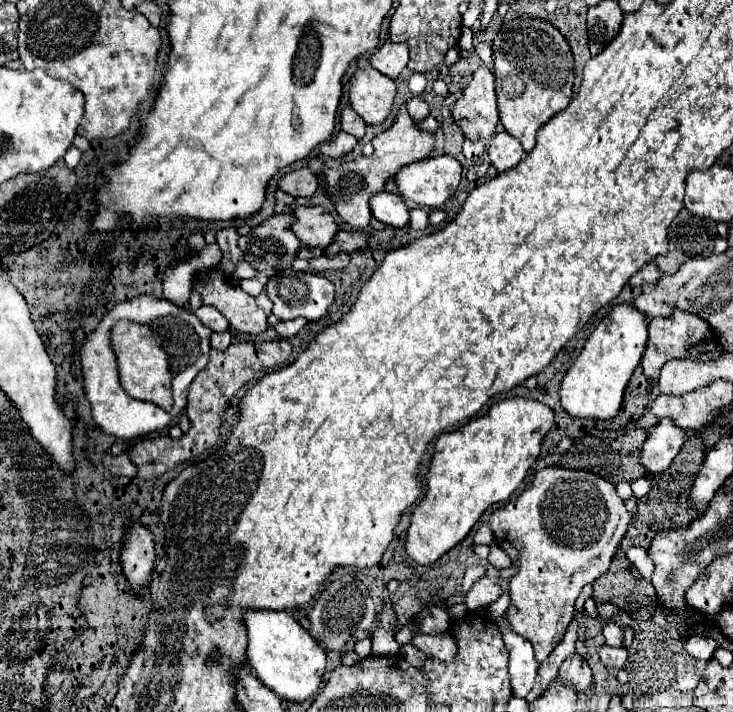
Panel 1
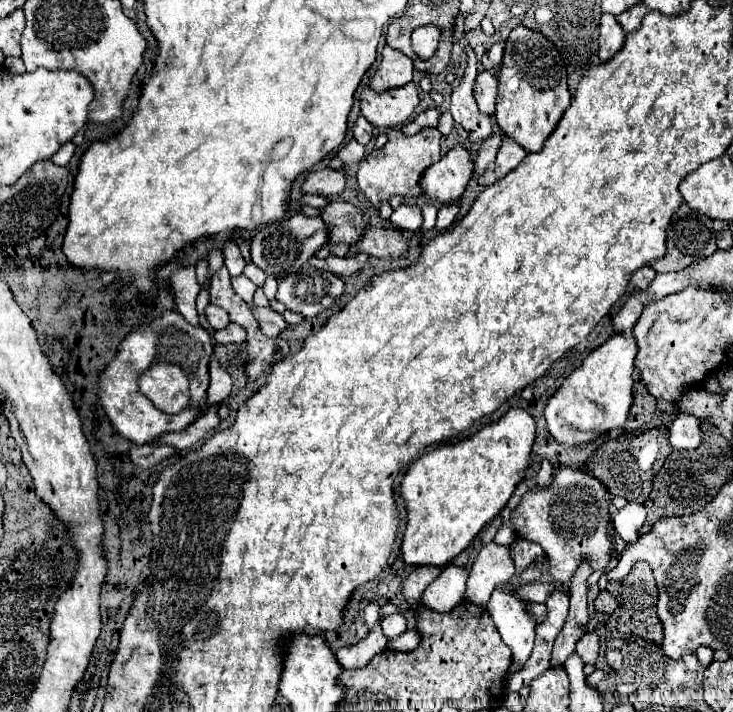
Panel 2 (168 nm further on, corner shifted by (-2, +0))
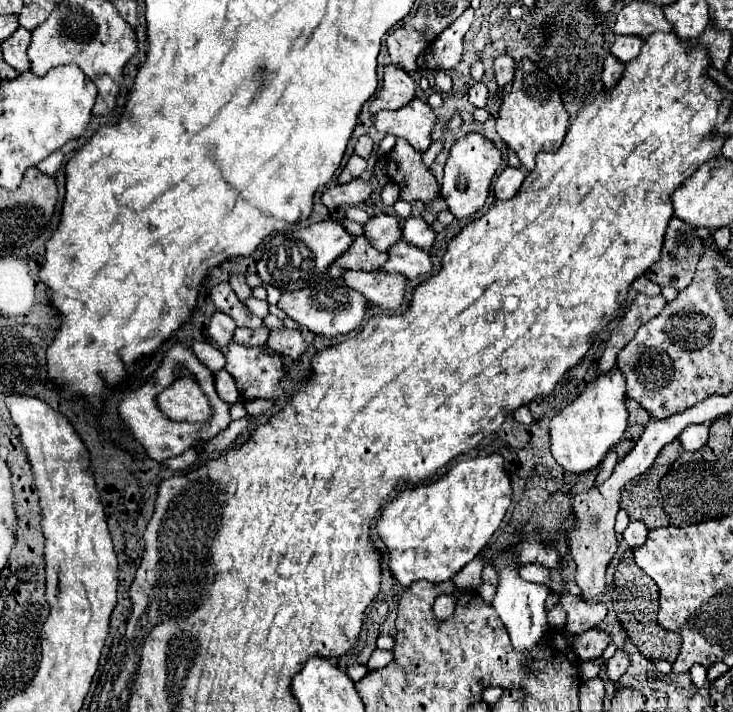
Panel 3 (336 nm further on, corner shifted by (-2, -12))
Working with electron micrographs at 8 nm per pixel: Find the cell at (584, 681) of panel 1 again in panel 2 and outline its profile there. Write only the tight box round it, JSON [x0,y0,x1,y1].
[576,632,600,664]

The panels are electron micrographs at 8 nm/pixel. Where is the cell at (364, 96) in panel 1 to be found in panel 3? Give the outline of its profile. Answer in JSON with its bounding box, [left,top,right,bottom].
[374,98,436,150]

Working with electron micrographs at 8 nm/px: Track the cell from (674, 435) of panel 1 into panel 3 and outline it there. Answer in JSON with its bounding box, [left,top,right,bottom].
[680,424,708,452]

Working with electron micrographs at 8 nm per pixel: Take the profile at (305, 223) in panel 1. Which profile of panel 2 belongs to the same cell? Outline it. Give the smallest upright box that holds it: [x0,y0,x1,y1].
[322,202,368,244]

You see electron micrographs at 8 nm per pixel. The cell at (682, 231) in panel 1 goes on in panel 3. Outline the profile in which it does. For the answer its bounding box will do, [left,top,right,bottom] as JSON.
[658,218,706,280]

